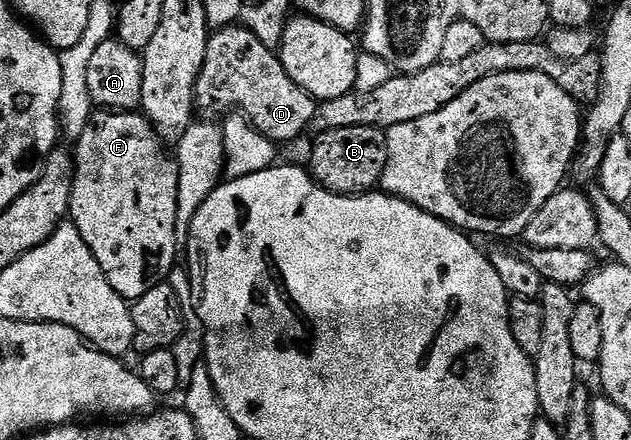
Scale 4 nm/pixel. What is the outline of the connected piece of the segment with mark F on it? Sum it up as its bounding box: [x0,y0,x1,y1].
[70,110,181,302]

